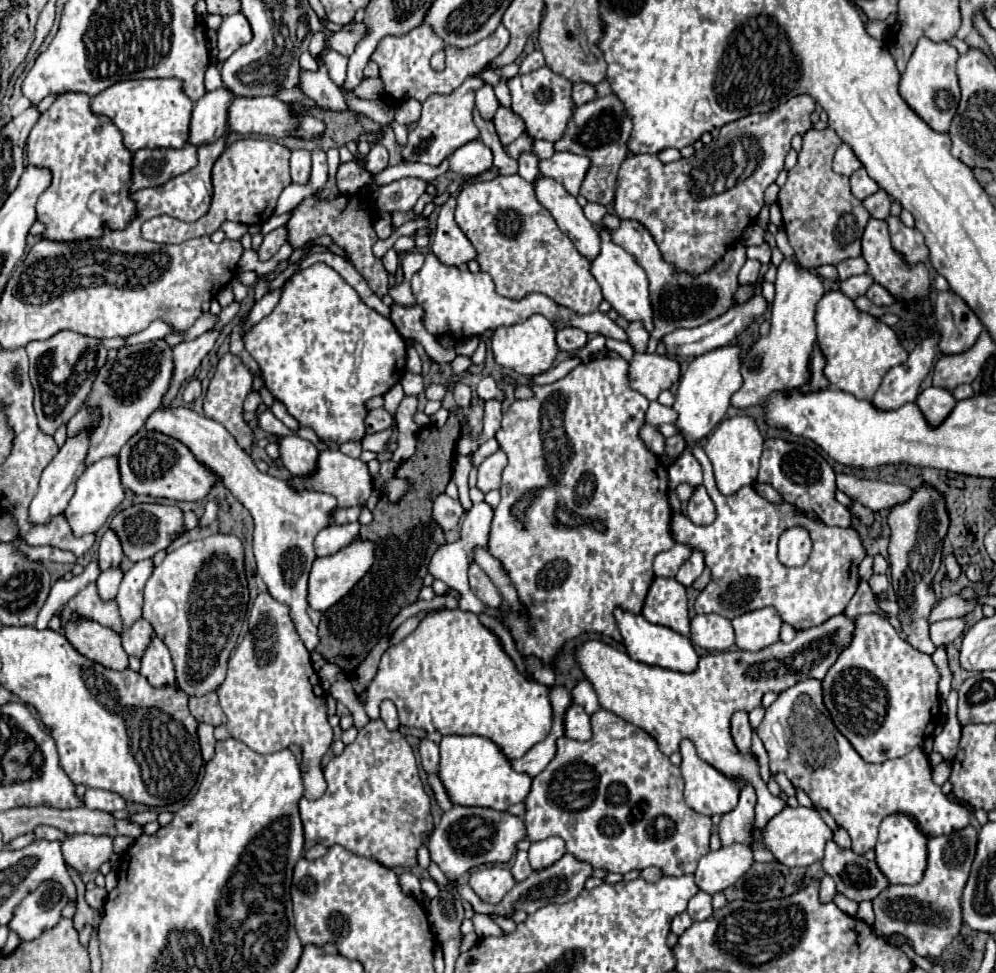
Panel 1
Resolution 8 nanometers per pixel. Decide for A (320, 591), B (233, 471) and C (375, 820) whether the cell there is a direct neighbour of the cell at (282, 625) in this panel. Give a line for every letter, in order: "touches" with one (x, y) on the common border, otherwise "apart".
A: apart
B: touches (290, 617)
C: touches (325, 789)

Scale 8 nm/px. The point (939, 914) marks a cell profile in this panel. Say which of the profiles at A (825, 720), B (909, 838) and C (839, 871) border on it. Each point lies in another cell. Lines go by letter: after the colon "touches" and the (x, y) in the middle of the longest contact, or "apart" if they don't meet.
A: touches (948, 833)
B: touches (922, 874)
C: touches (880, 892)

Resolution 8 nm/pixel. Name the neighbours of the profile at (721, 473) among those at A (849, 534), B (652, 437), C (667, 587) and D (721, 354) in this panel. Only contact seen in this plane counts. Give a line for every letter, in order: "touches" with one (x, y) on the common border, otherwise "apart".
A: touches (715, 479)
B: apart
C: apart
D: touches (715, 427)

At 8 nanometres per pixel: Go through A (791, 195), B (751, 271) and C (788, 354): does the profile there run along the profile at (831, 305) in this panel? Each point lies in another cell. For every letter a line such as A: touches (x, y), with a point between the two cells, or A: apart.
A: apart
B: apart
C: touches (814, 316)

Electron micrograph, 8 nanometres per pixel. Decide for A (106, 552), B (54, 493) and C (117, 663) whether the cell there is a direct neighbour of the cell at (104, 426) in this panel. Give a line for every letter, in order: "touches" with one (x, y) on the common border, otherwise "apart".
A: apart
B: touches (88, 448)
C: apart

